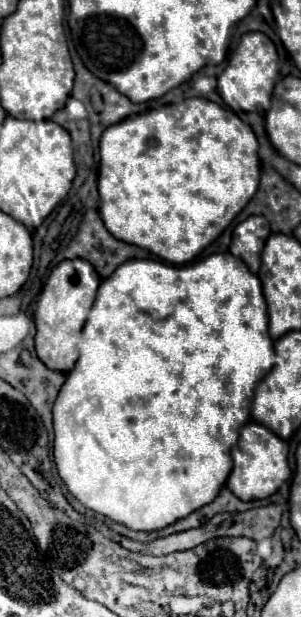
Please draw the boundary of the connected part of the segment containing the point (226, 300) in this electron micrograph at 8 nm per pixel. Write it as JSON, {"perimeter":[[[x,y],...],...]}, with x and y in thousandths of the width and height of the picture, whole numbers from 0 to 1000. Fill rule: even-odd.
{"perimeter":[[[764,408],[714,410],[618,431],[578,431],[525,421],[425,421],[399,428],[372,447],[339,454],[279,532],[246,541],[259,580],[246,596],[216,603],[219,619],[179,652],[179,749],[226,797],[292,827],[412,849],[432,859],[478,862],[565,853],[571,846],[618,840],[664,820],[704,814],[771,762],[764,729],[791,716],[797,694],[831,677],[844,626],[904,596],[917,574],[910,558],[917,551],[890,541],[890,506],[870,480],[870,460],[857,447],[844,447],[824,431]]]}

